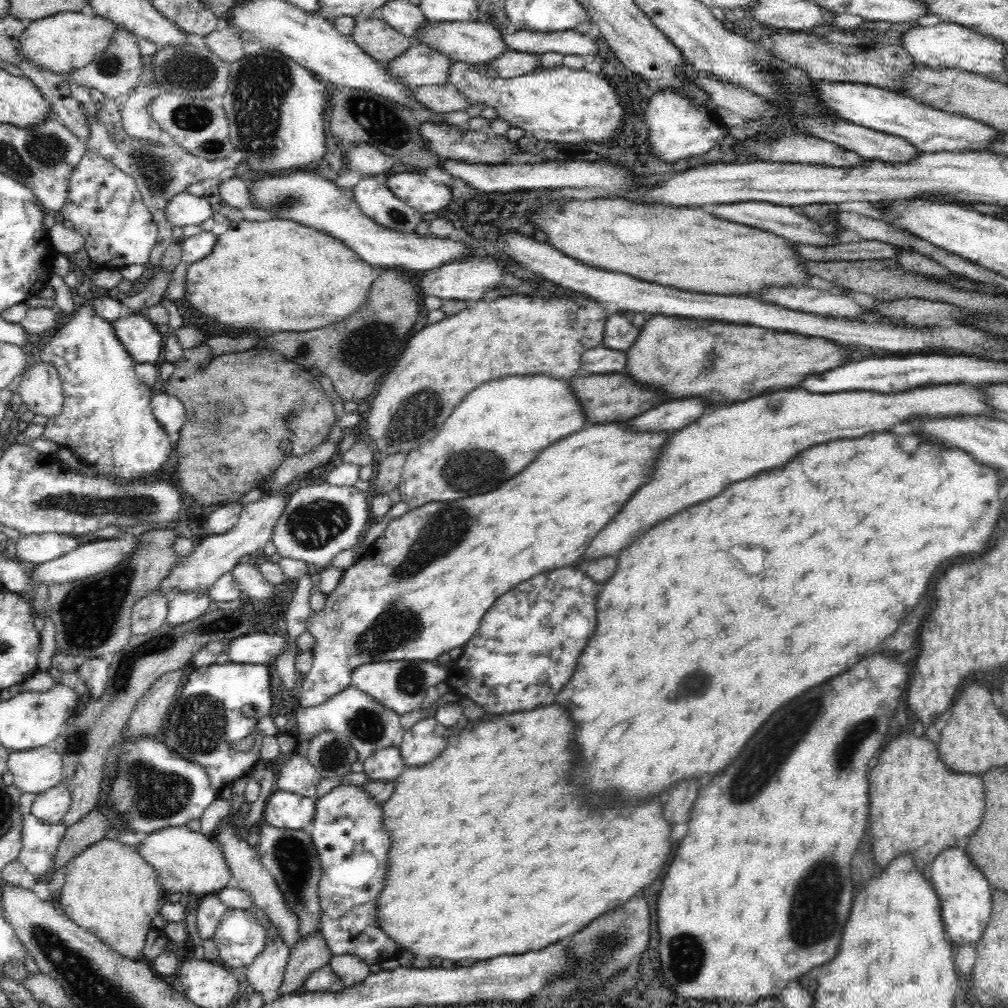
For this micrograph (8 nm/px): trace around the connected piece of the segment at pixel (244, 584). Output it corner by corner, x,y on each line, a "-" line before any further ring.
253,562
238,563
232,573
242,591
246,592
250,598
270,602
277,595
277,592
274,591
275,585
272,585
260,574

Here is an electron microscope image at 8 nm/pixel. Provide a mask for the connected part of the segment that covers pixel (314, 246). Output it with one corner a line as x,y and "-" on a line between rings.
263,218
262,221
252,220
252,222
240,219
238,222
230,222
227,231
217,236
214,250
208,256
189,265
185,275
186,300
194,308
204,312
206,316
220,320
220,324
224,324
224,326
232,326
232,328
264,328
264,330
282,330
282,332
304,332
304,330
310,331
322,328
326,324
334,324
334,322
346,318
348,314
352,314
368,298
368,292
371,291
372,283
376,279
376,273
377,271
371,264
360,259
355,252
352,252
352,249
342,244
340,240
326,233
316,231
316,229
308,228
292,219

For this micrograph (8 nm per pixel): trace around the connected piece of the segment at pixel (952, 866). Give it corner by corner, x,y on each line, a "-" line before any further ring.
948,848
936,856
930,866
931,886
934,886
936,895
940,901
940,915
944,923
944,932
952,943
962,946
976,946
990,920
992,892
986,882
986,878
980,874
978,868
974,868
968,860
968,856
960,848

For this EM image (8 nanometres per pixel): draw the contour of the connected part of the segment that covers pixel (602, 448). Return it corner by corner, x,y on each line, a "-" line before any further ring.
610,422
610,424
596,424
586,430
580,430
564,440
558,440
556,444
548,446
526,470
522,470
518,476
510,478
506,484
502,484
498,490
472,496
464,500
447,500
444,502
426,503
418,508
409,508
403,515
388,519
388,524
382,535
372,544
363,556
356,559
355,563
343,572
335,591
327,594
327,603
324,610
318,616
310,616
307,630
316,638
314,644
314,668
306,674
306,678
300,687
298,706
317,707
324,704
331,696
342,692
351,680
352,671
360,664
372,662
386,662
386,660
420,660
429,663
436,662
436,658
453,648
462,648
468,644
472,634
476,632
482,618
488,609
500,598
504,592
512,590
516,584
530,580
532,576
540,572
550,572
552,568
570,566
576,562
588,548
590,540
616,516
616,512
622,508
622,504
628,502
628,496
648,480
648,472
652,472
652,460
656,460
656,452
664,446
664,440
668,440
670,434
666,432
636,432
632,428
626,428
622,422

